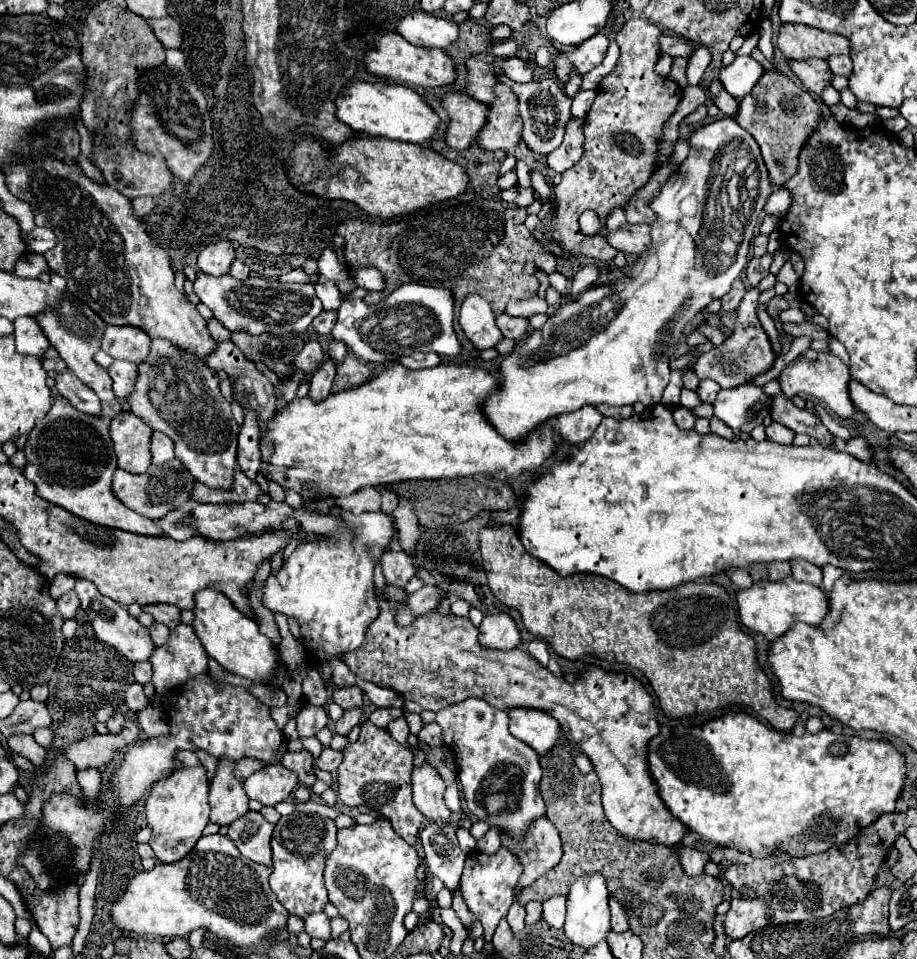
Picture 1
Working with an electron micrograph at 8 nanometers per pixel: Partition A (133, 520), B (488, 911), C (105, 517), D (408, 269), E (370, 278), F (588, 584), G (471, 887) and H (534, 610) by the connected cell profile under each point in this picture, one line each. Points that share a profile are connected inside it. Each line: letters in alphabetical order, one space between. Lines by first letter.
A C
B G
D
E
F H

